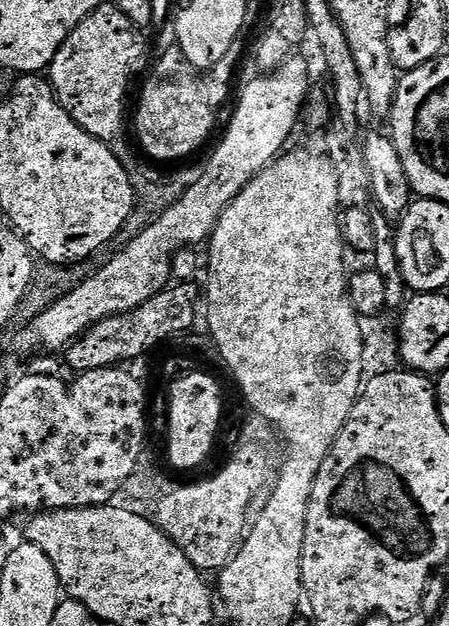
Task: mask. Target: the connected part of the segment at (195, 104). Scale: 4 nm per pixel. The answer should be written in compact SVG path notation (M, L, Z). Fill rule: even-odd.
M171 48L152 68L143 86L143 95L139 98L139 107L135 110L135 134L149 157L159 162L175 162L178 158L187 158L197 153L210 140L215 130L215 121L219 118L219 109L226 104L231 94L231 61L230 57L223 58L213 69L204 72L189 64L178 48Z

